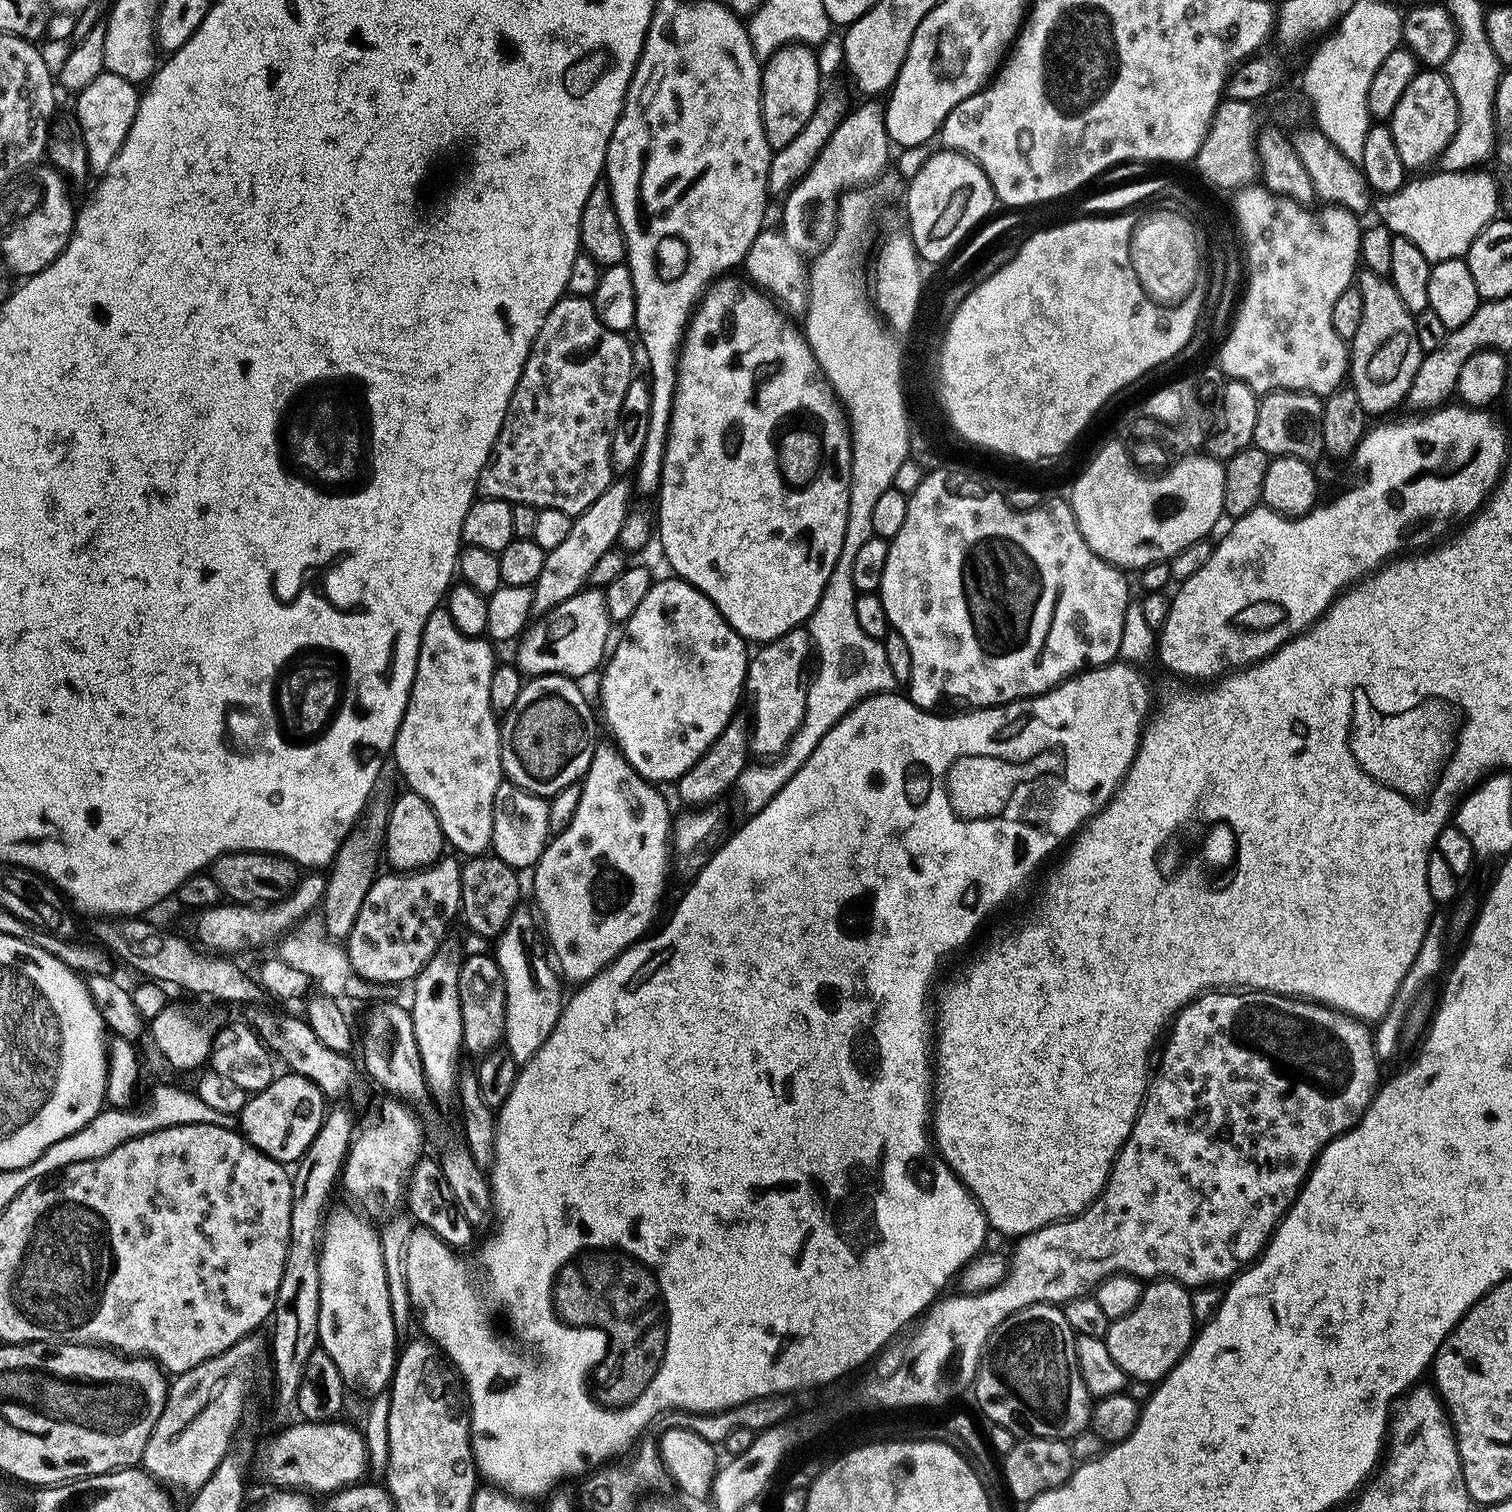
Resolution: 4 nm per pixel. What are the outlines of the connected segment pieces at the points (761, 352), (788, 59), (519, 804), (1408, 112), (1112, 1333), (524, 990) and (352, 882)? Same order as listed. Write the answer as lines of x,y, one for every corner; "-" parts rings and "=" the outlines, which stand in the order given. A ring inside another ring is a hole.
723,280
713,283
703,293
704,301
702,296
695,305
680,345
676,366
676,393
672,399
672,416
669,419
664,465
660,467
658,539
663,559
668,559
669,566
676,571
673,573
679,579
690,582
695,588
702,590
706,598
710,598
710,602
718,606
724,620
738,635
744,637
745,641
757,640
755,643
763,646
777,640
792,628
801,627
818,606
818,598
822,598
826,582
830,582
830,574
834,570
834,562
838,562
838,554
842,552
843,535
846,534
851,494
853,440
837,393
820,371
820,364
816,361
812,347
808,345
805,333
801,329
799,332
787,320
789,317
767,295
759,291
747,292
740,284
735,284
732,280
=
789,42
763,61
760,77
762,116
766,138
773,149
786,146
786,142
794,142
794,138
798,138
802,126
810,122
810,114
814,114
821,91
822,77
816,52
809,45
=
502,782
494,794
492,807
491,851
494,855
517,870
535,866
550,839
548,827
552,824
552,816
548,813
548,804
545,797
536,796
511,782
=
1417,71
1416,76
1410,78
1406,90
1402,90
1390,117
1394,146
1398,146
1398,154
1402,154
1405,169
1420,168
1431,160
1433,163
1452,140
1459,120
1454,92
1443,71
=
1153,1280
1145,1287
1138,1306
1134,1306
1130,1314
1109,1323
1104,1345
1110,1350
1110,1358
1114,1358
1133,1381
1155,1385
1188,1353
1198,1328
1192,1297
1193,1293
1176,1280
=
517,906
512,911
508,924
494,940
494,955
505,982
505,1024
502,1044
508,1055
520,1066
539,1050
542,1042
546,1042
550,1030
554,1030
558,1022
562,1007
561,977
550,960
548,965
548,960
544,957
545,945
542,943
542,932
533,909
524,907
=
391,771
381,772
372,788
372,796
366,802
358,821
358,827
349,832
348,837
344,839
344,843
336,852
335,861
327,873
322,911
328,935
335,941
347,941
350,926
354,926
354,918
358,916
358,910
362,908
362,898
366,898
366,890
370,890
372,881
378,875
376,852
378,856
378,849
382,844
382,833
388,828
390,810
398,795
395,779
397,780
397,777

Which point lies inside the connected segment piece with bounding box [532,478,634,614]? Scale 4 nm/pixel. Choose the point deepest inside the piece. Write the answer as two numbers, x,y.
567,570

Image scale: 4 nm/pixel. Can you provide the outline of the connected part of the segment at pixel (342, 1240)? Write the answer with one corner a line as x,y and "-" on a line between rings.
356,1212
327,1213
323,1222
323,1235
319,1242
318,1264
318,1318
319,1347
338,1366
349,1393
371,1398
385,1393
396,1371
398,1339
394,1318
391,1317
390,1290
387,1289
386,1263
379,1231
371,1228

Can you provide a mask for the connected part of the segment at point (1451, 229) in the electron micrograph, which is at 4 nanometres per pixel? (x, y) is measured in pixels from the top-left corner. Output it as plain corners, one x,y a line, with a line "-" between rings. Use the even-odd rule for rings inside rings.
1436,170
1433,176
1420,176
1417,180
1409,179
1399,190
1391,192
1379,202
1382,223
1389,228
1393,236
1410,238
1422,250
1422,254
1432,264
1443,260
1467,257
1470,246
1478,234
1488,225
1488,192
1498,188
1498,184
1484,173
1484,170
1469,170
1467,172
1446,172

